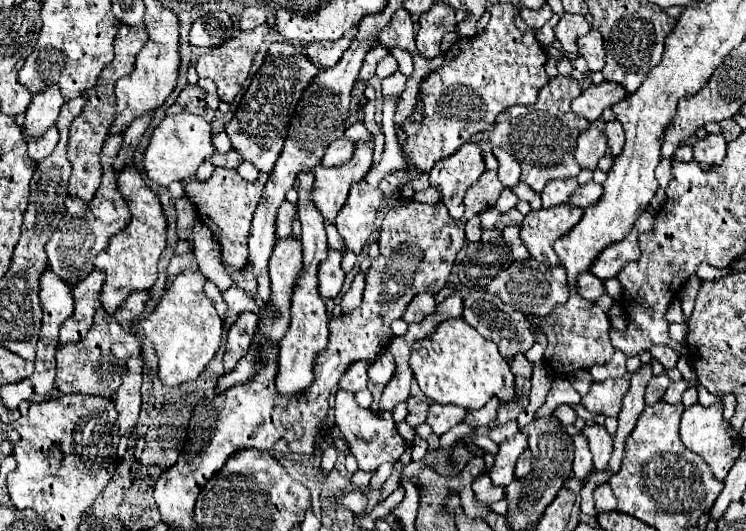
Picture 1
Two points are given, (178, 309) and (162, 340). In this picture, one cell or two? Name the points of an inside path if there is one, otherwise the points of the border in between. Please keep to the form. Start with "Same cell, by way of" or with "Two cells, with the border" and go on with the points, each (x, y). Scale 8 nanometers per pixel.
Same cell, by way of (182, 329)

